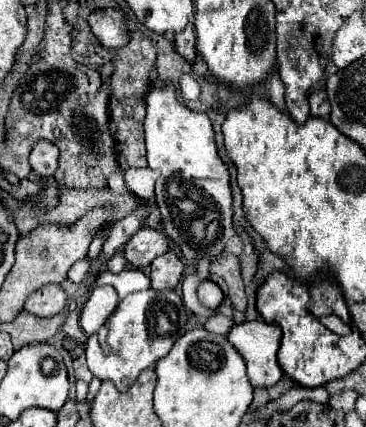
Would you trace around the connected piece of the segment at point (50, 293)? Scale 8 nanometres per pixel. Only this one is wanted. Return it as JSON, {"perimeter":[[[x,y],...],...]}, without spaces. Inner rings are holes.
{"perimeter":[[[44,285],[36,293],[30,293],[24,311],[36,315],[36,317],[52,317],[58,315],[66,305],[66,293],[60,289],[60,285]]]}

